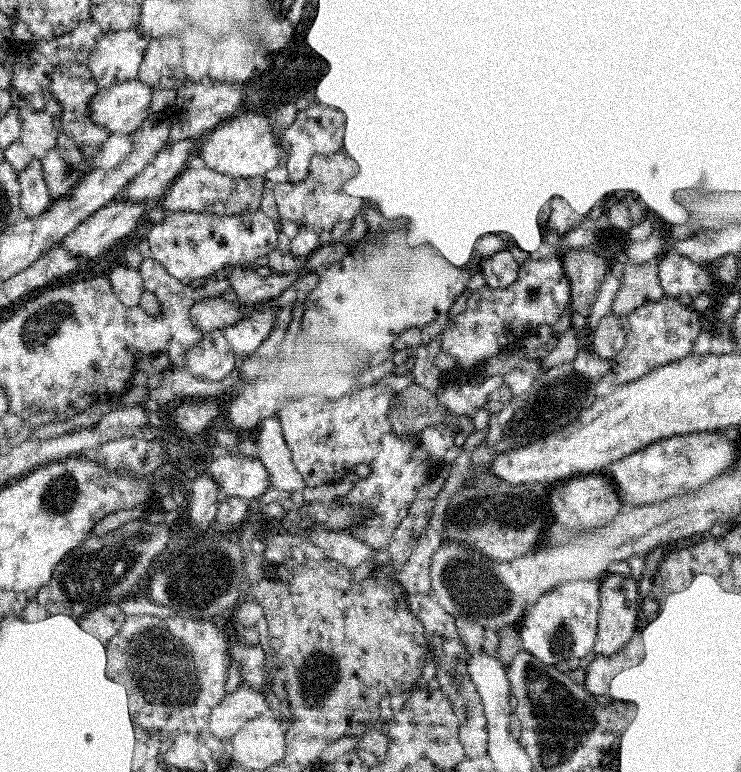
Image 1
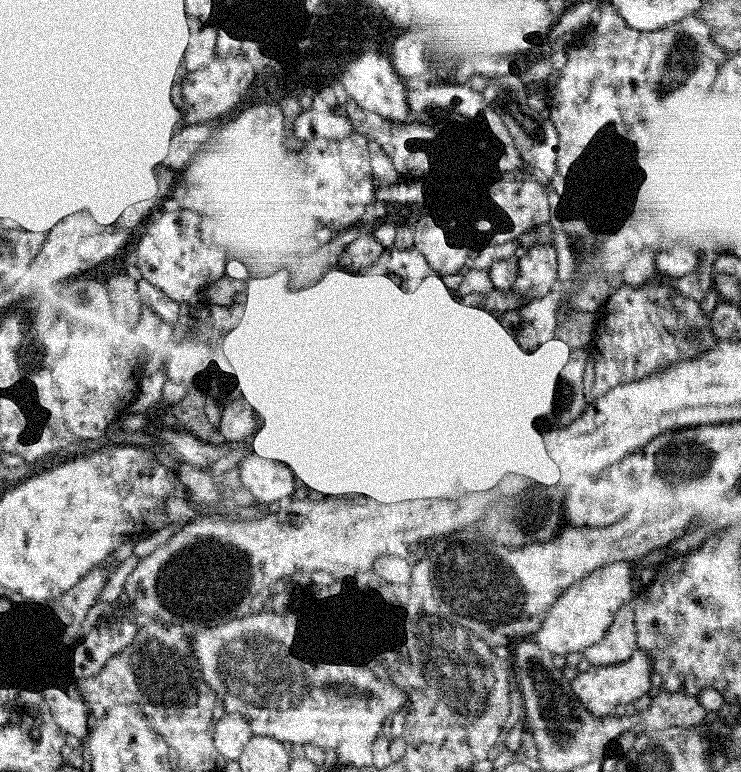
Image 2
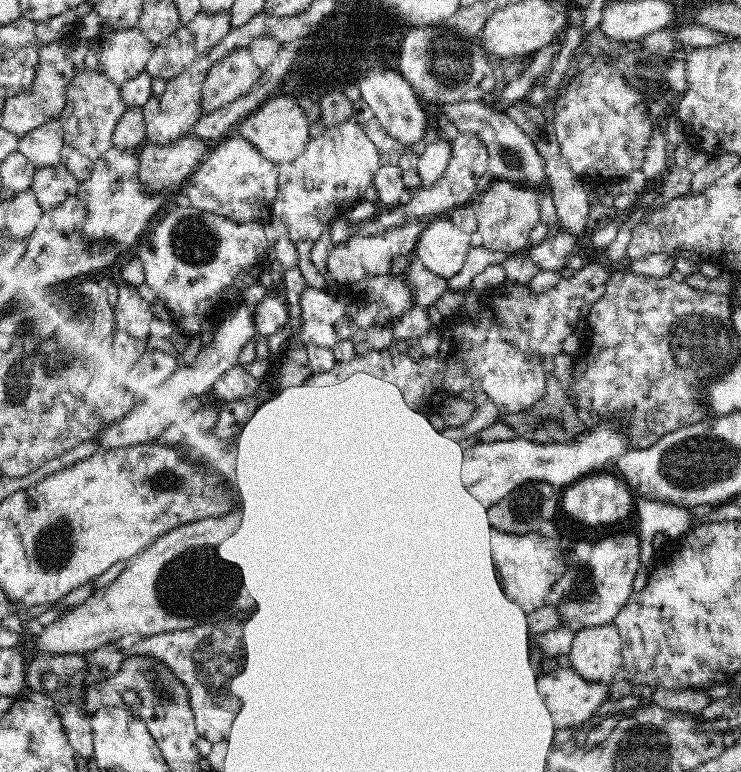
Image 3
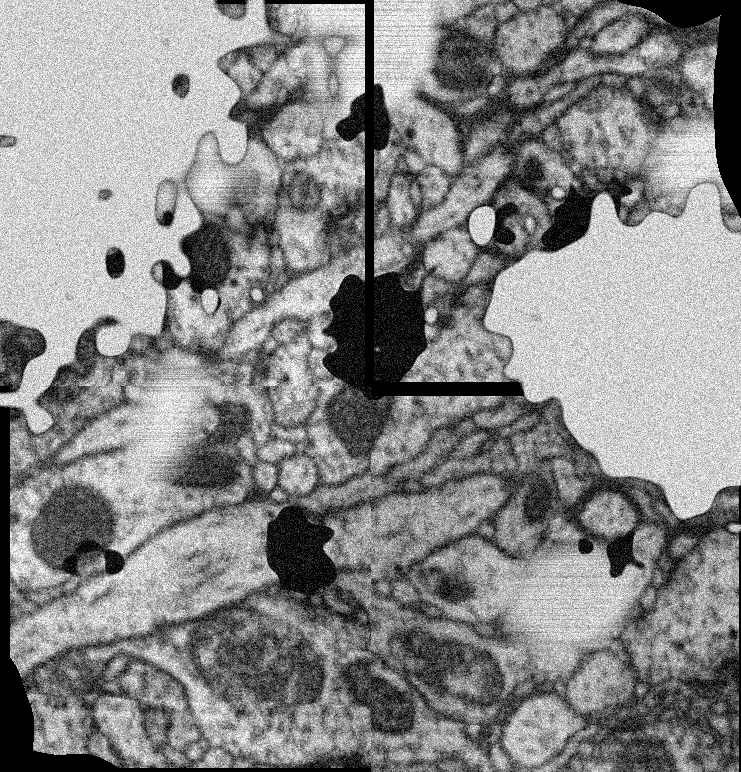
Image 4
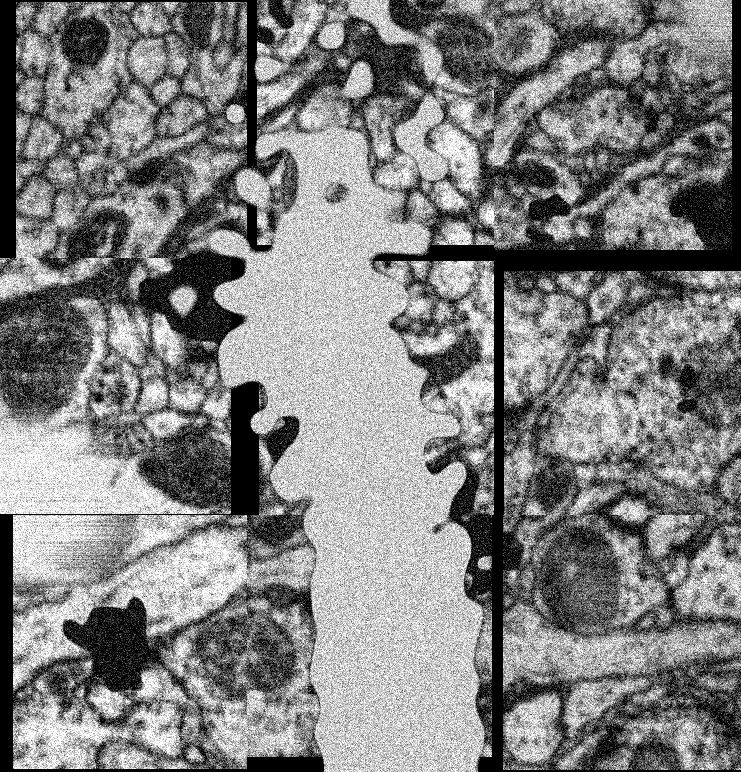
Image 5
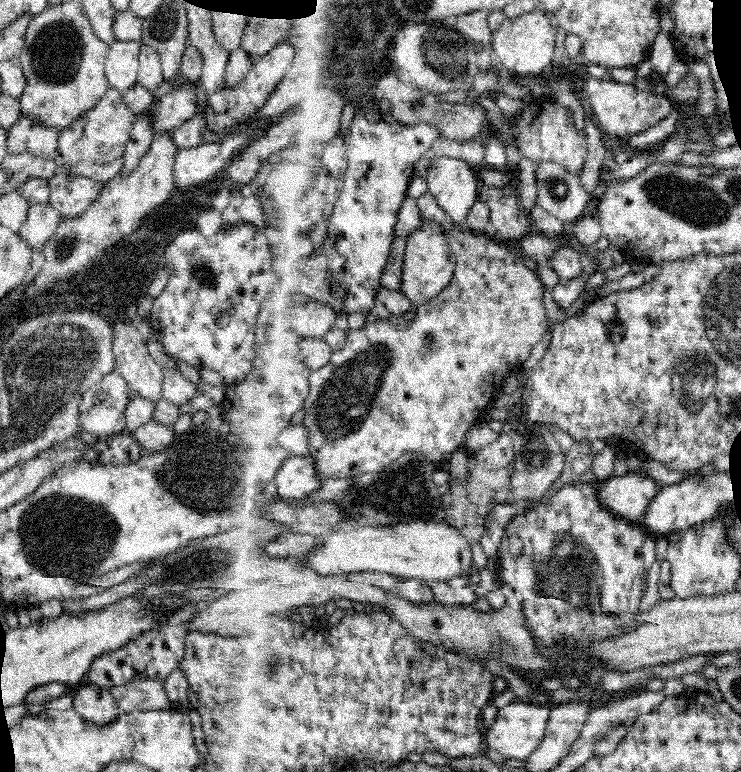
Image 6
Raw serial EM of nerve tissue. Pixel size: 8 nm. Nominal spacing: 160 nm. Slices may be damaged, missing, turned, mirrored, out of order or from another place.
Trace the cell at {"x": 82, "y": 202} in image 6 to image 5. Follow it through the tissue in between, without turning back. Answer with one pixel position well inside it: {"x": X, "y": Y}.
{"x": 99, "y": 175}

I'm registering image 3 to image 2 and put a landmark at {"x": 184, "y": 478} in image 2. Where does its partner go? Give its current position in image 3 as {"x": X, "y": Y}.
{"x": 182, "y": 480}

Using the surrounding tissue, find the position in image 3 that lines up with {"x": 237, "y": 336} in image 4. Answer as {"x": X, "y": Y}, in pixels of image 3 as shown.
{"x": 238, "y": 328}

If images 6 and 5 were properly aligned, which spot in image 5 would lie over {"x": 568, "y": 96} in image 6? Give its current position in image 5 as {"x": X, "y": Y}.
{"x": 569, "y": 98}

